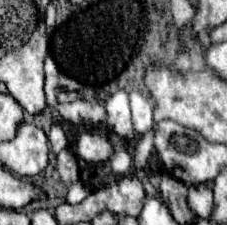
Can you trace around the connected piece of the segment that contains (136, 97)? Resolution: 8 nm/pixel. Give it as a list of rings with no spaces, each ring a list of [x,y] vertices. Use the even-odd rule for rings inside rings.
[[[131,91],[131,113],[133,113],[133,127],[137,133],[145,135],[153,127],[153,107],[151,99],[145,97],[141,91]]]

